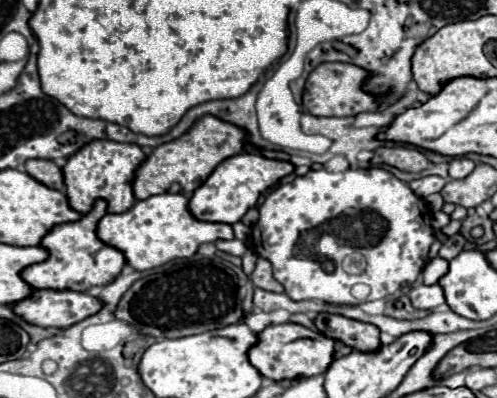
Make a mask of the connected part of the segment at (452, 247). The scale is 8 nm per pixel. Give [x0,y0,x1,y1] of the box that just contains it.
[439,234,465,260]

